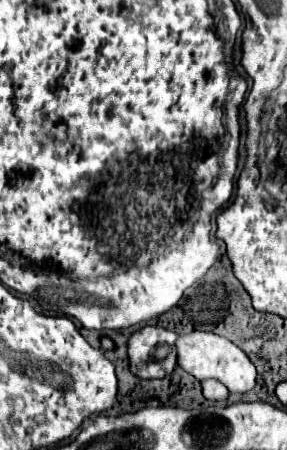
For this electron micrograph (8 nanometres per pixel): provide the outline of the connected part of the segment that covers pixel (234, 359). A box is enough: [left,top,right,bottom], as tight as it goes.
[176,331,256,393]

